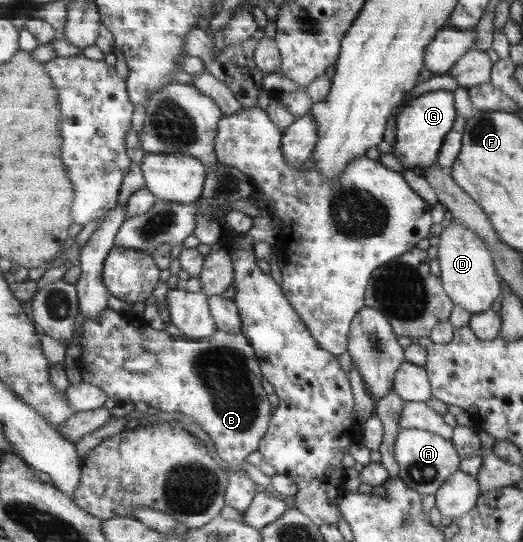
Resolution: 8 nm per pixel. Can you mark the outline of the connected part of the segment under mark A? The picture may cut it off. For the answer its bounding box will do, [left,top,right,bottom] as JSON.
[394,429,463,495]

